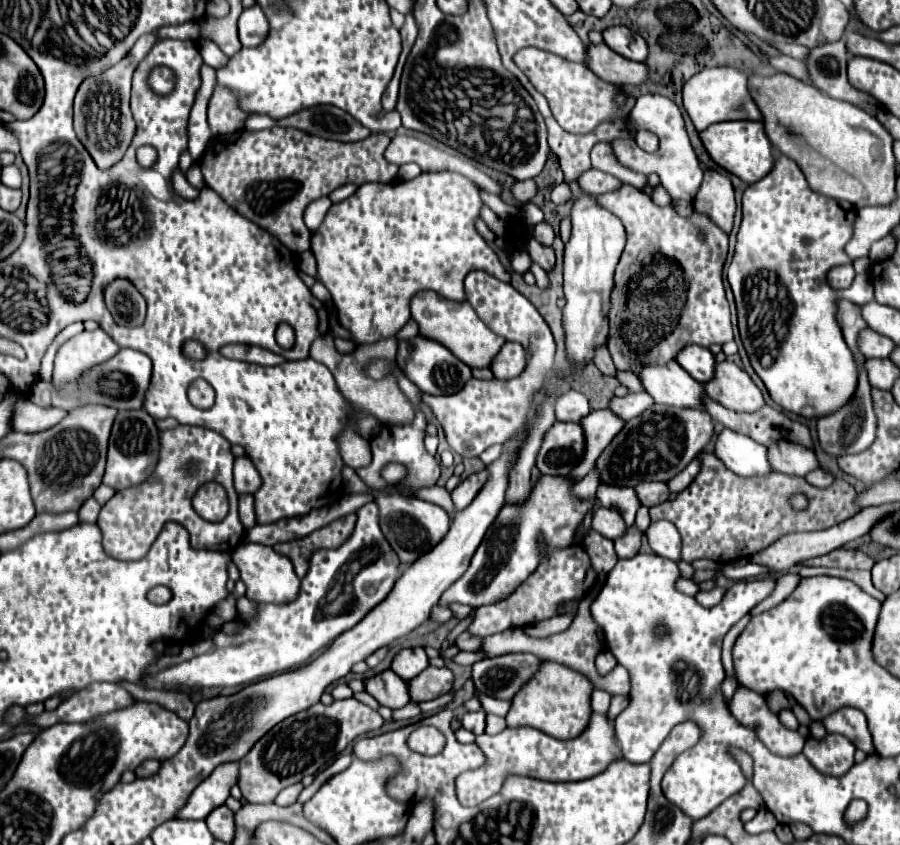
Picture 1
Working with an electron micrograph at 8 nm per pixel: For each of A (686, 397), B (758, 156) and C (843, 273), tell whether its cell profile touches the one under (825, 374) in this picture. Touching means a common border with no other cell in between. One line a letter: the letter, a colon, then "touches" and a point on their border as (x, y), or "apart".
A: apart
B: touches (767, 173)
C: touches (835, 287)

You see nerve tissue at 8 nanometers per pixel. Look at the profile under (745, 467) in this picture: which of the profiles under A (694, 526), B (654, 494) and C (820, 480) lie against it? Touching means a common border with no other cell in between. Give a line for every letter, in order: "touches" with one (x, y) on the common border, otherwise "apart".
A: touches (735, 472)
B: apart
C: apart

